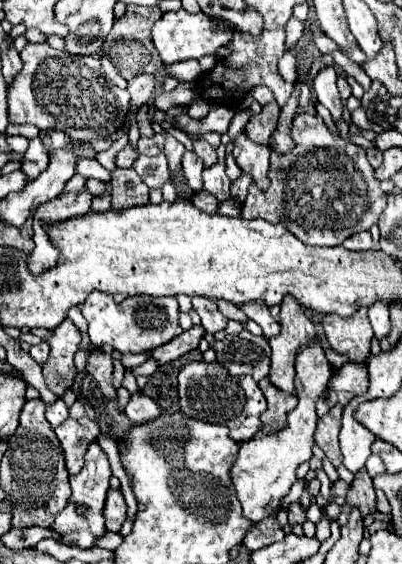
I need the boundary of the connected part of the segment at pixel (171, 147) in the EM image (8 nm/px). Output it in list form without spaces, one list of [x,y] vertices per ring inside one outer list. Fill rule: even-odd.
[[[158,123],[152,124],[153,130],[155,133],[164,135],[164,154],[168,158],[168,168],[170,168],[170,176],[176,178],[182,170],[182,156],[186,152],[186,148],[174,138],[168,134]]]

